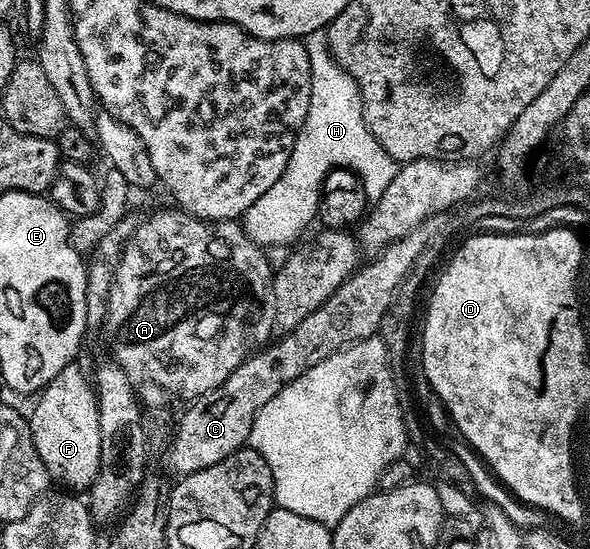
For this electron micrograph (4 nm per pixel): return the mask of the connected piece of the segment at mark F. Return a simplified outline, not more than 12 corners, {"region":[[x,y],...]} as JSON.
{"region":[[78,362],[29,415],[50,478],[88,490],[101,468],[97,394]]}

